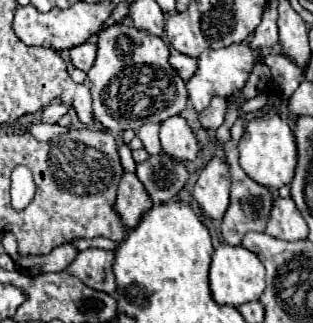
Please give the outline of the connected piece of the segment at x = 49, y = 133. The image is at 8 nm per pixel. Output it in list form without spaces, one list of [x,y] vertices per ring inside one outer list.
[[[34,123],[28,127],[28,131],[38,139],[38,141],[52,141],[54,137],[62,135],[69,131],[68,127],[62,127],[60,125],[44,125],[44,123]]]

